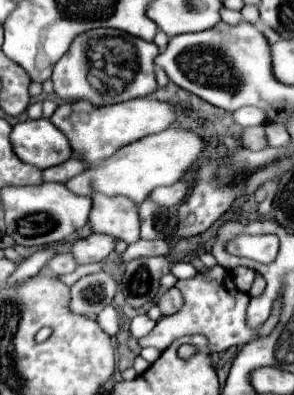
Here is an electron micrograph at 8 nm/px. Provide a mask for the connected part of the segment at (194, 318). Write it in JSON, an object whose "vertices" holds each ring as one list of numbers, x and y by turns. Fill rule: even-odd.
{"vertices":[[222,266,208,268,208,272,198,272,190,280,178,280,176,288,182,292,182,298,184,298,180,312,176,312,174,316,160,318,156,322,154,330,148,336,138,340,138,344,142,348,154,346,154,348,164,351,180,336,204,334,208,338,210,354,216,354,216,352,224,352,232,346,248,344,258,336,258,330,250,330,246,326,246,308,248,308,250,296,246,292,240,292,234,286,230,272,226,268,222,268]]}

